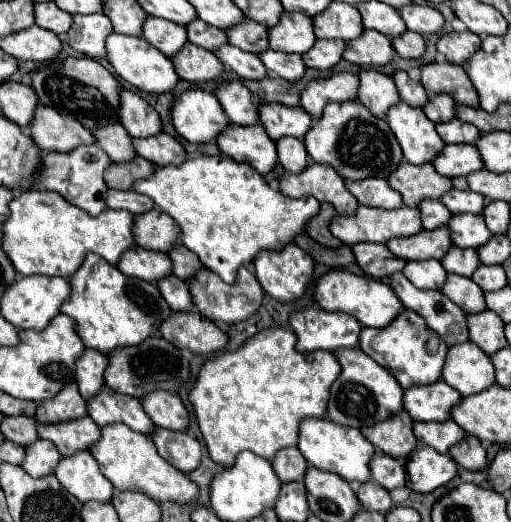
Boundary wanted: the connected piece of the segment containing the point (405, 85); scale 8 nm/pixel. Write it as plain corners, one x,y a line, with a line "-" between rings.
403,70
395,72
393,80
397,84
397,90
399,90
399,96
403,102
407,102
409,106
415,106
415,108
423,108
423,104
427,104
427,100
429,100
427,90
423,88
421,82
413,82
407,76
407,72
403,72

